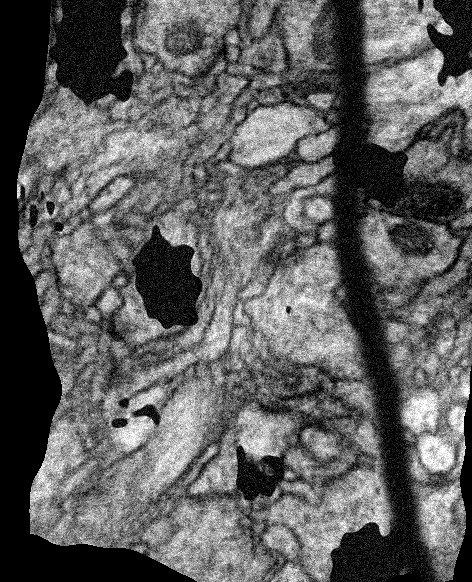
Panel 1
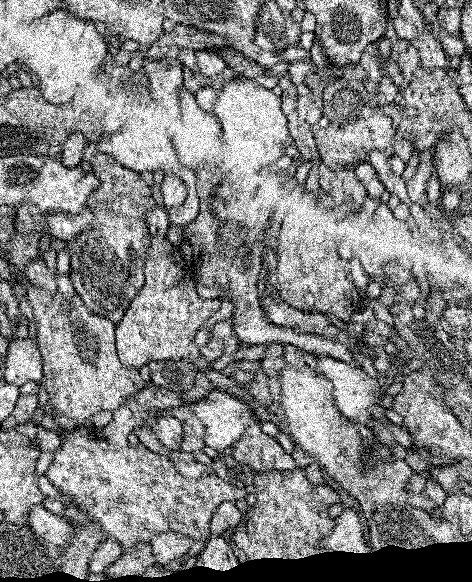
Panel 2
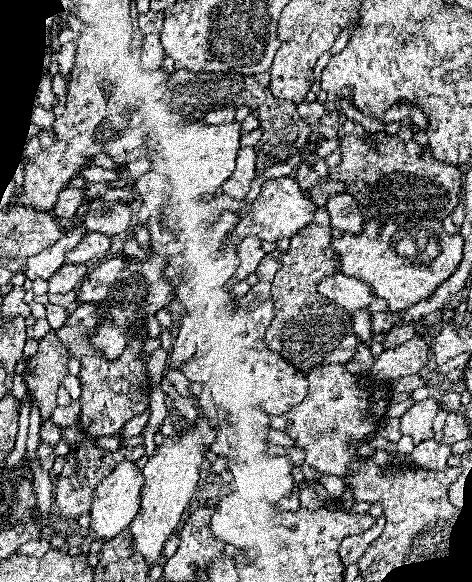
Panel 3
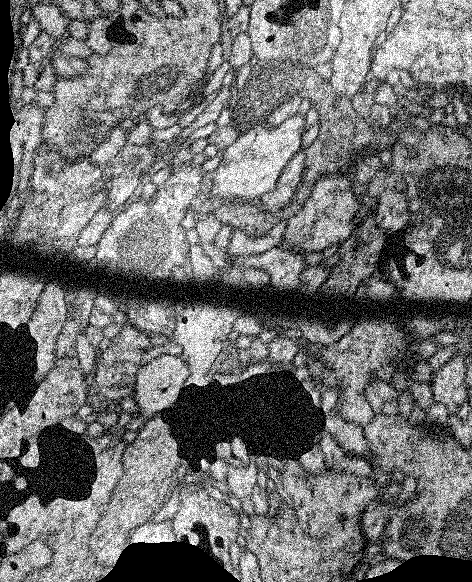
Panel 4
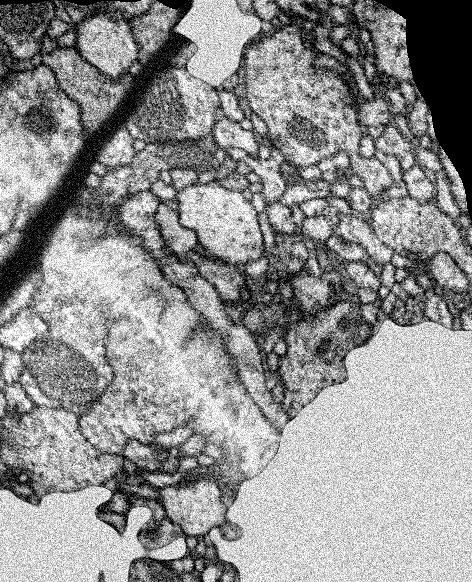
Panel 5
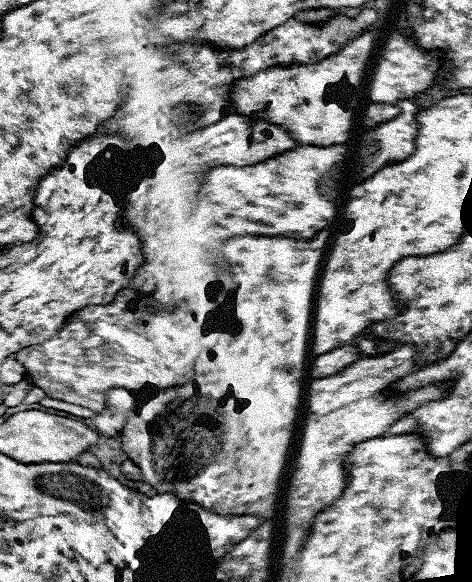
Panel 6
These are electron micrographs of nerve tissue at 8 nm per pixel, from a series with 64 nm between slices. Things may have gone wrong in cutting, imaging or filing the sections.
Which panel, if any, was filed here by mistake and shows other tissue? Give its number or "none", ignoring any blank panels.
6

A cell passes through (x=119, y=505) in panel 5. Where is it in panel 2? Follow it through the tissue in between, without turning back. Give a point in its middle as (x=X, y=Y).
(x=181, y=412)

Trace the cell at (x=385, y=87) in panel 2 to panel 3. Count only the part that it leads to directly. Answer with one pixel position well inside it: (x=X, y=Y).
(x=67, y=206)

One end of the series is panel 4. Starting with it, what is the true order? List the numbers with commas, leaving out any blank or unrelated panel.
4, 3, 5, 1, 2

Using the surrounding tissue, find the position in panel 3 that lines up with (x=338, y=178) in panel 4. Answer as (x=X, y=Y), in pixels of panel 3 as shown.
(x=286, y=179)

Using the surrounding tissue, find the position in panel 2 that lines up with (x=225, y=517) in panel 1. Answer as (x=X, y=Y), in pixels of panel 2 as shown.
(x=265, y=494)

